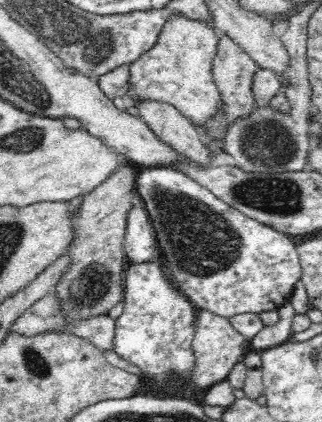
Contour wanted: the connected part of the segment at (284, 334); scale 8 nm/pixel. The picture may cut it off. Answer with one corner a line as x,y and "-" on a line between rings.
289,303
281,308
277,320
273,325
264,326
259,333
250,341
250,348
255,351
267,350
271,347
277,347
292,338
293,319
295,317
295,308

